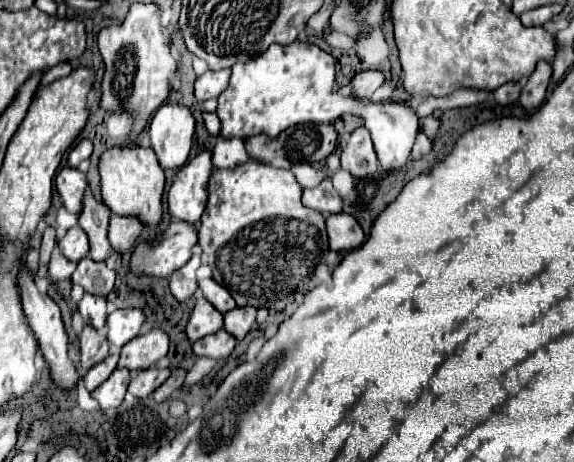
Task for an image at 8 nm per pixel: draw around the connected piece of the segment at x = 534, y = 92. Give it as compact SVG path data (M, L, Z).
M541 60L535 68L535 72L529 76L525 88L521 90L521 98L519 98L519 104L523 110L531 112L535 110L543 100L545 100L545 94L547 94L547 86L549 86L549 78L551 78L551 64Z

